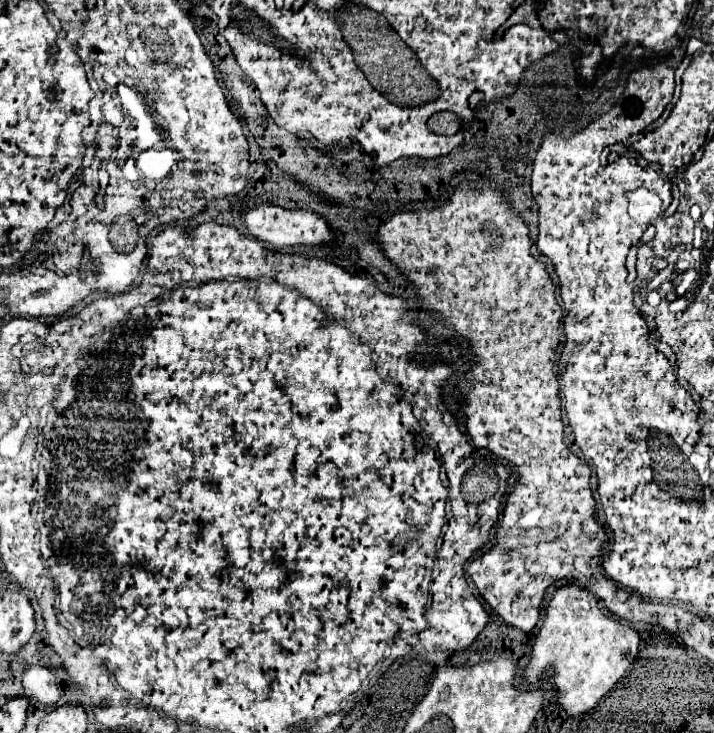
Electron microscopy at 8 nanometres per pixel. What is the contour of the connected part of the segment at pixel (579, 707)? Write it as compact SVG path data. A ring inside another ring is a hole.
M564 584L554 590L546 606L544 622L532 646L532 660L526 666L524 678L534 684L552 668L552 684L558 690L558 704L572 716L582 714L594 708L596 702L614 688L638 656L638 646L640 636L632 626L602 614L596 604L588 604L580 586Z

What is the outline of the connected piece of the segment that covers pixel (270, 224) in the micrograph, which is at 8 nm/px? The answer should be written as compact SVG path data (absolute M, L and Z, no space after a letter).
M258 204L254 208L242 210L242 220L254 238L260 238L262 242L270 242L272 248L276 250L284 250L296 244L322 244L334 240L326 220L310 210L284 210L274 204Z

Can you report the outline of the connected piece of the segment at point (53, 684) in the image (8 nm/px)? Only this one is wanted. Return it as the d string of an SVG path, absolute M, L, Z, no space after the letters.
M30 664L24 670L22 684L26 688L26 694L32 698L38 698L42 704L56 704L62 694L60 684L56 682L56 676L50 666Z

